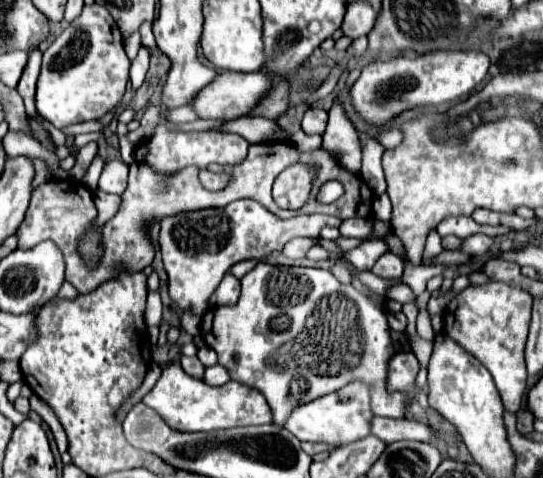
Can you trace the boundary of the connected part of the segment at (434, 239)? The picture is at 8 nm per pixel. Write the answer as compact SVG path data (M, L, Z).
M430 231L428 241L426 241L426 249L424 249L424 261L422 261L422 265L426 265L426 267L434 265L434 257L438 257L442 251L444 251L444 247L442 247L440 235L436 231Z

